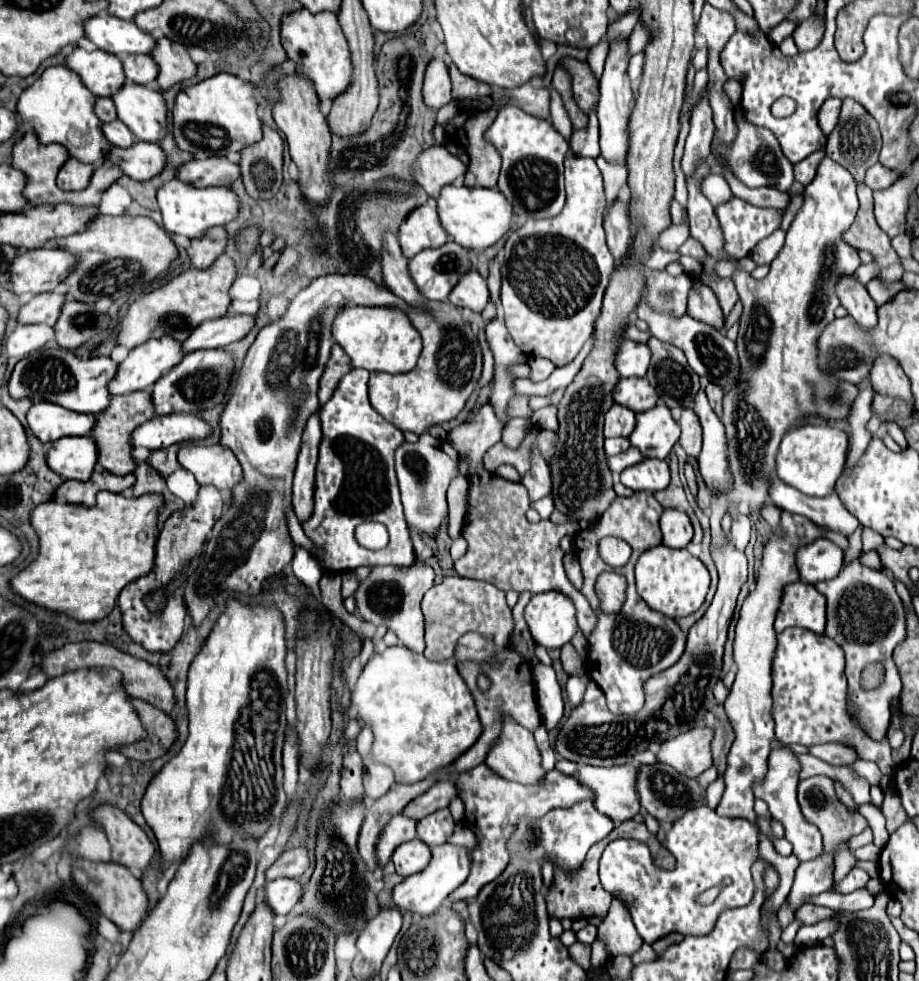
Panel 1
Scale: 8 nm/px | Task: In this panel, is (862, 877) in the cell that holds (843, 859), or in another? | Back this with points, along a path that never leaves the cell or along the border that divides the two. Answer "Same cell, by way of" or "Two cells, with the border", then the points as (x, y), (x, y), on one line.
Two cells, with the border (834, 887), (837, 887), (848, 876), (848, 873), (851, 871), (851, 868), (854, 868), (856, 866)

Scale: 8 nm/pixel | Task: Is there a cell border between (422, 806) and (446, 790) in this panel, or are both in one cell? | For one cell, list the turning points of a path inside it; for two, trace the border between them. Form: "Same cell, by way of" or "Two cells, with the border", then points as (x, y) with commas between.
Same cell, by way of (433, 794)

